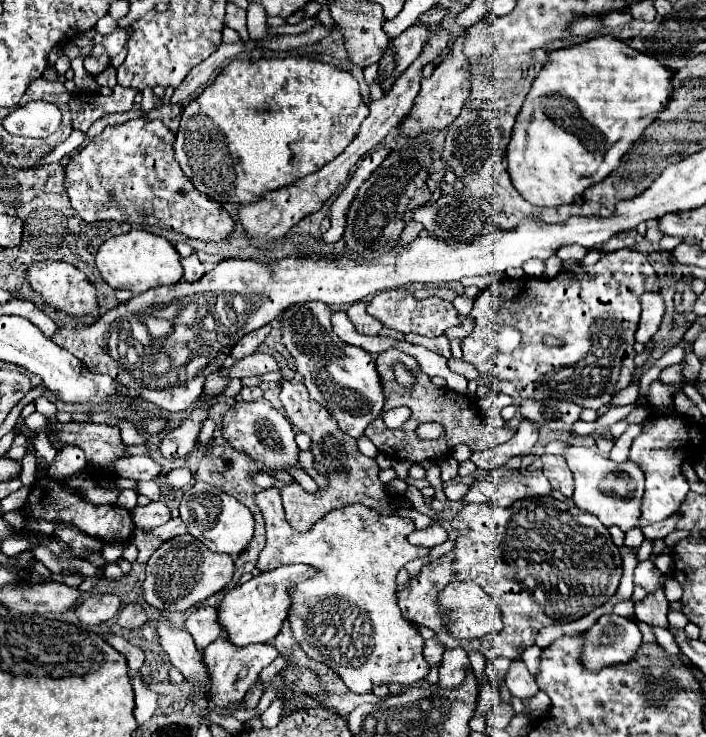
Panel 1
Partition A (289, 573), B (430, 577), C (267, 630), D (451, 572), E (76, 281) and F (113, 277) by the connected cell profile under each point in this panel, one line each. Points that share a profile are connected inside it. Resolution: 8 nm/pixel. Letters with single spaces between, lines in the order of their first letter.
A C
B D
E
F

